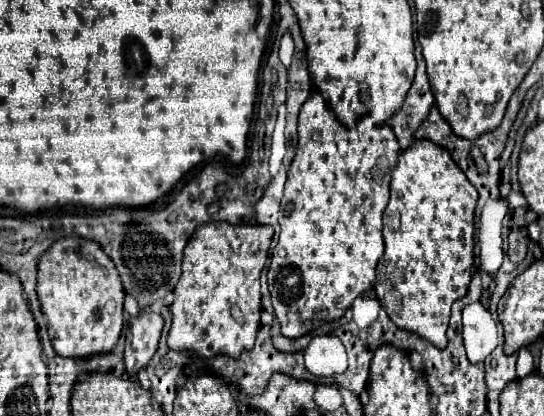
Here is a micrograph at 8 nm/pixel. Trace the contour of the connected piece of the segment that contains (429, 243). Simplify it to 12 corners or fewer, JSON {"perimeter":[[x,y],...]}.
{"perimeter":[[431,140],[399,154],[375,292],[447,346],[477,192]]}

